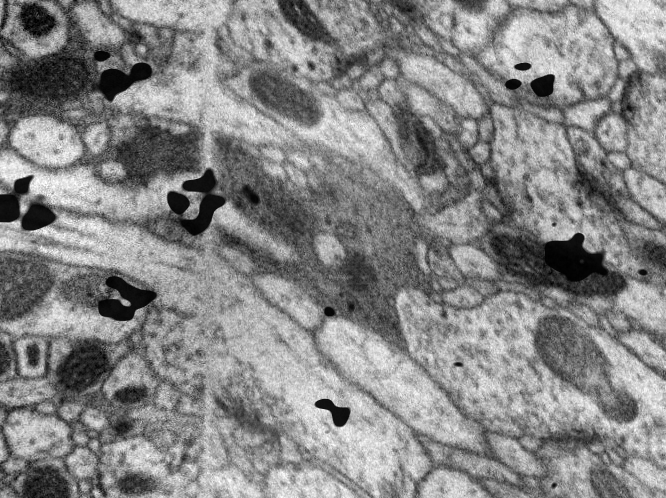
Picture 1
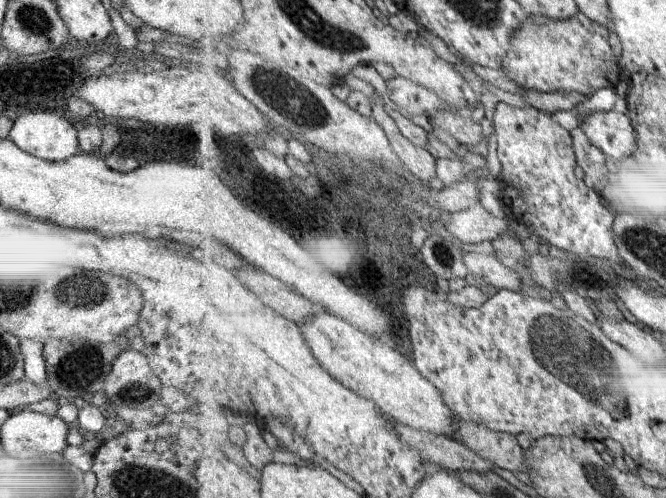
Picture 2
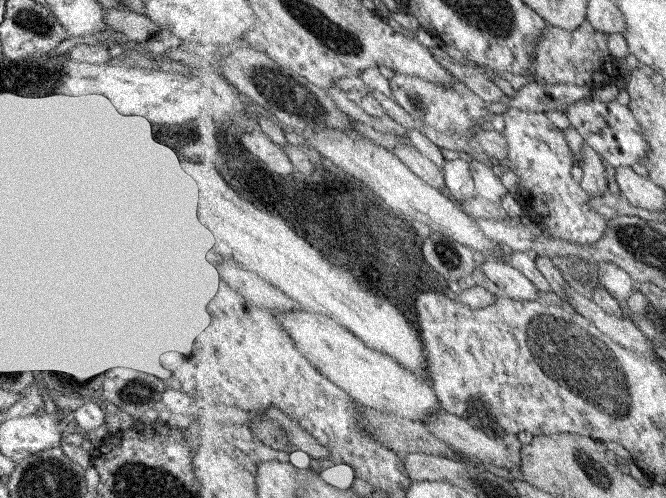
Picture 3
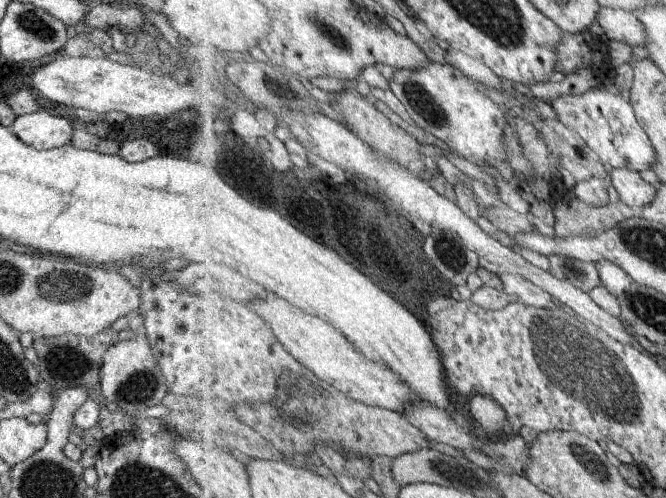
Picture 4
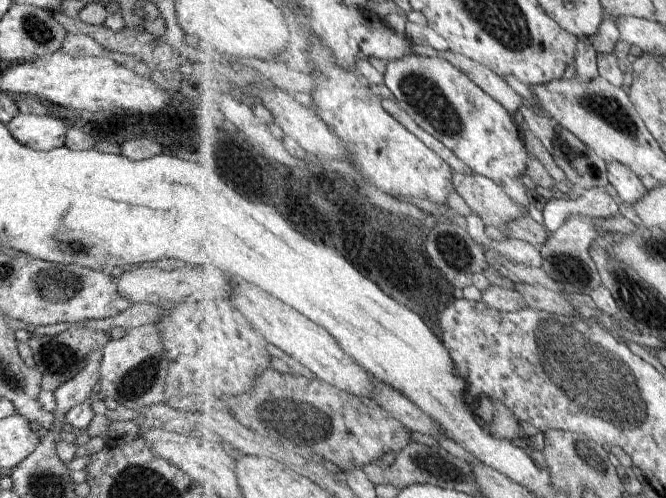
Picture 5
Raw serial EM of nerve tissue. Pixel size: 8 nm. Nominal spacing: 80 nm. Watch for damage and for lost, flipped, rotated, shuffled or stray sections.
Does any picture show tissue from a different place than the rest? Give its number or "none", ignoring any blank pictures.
none

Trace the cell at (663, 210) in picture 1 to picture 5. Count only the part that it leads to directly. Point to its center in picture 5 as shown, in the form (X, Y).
(628, 186)

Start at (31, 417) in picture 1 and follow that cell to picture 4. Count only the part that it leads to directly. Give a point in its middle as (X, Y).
(14, 440)

